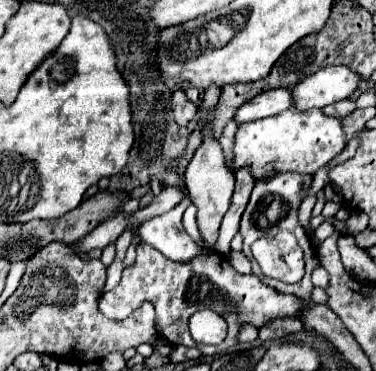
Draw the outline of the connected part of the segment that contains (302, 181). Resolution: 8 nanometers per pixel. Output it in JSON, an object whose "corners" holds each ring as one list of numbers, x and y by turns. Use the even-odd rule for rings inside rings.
{"corners":[[281,172,277,174,273,180,269,180,269,184,255,184,253,188,253,194,249,198,249,204,243,212,243,218,241,218,241,234,243,234,243,254,249,258,251,266,253,266,253,274,257,274,261,278,263,284,275,288,277,292,283,292,283,294,293,294,293,296,299,296,299,298,309,298,309,292,313,288,311,284,311,270,313,266,317,264,317,252,311,244,311,238,309,234,303,230,303,226,299,224,297,220,297,210,299,210,299,204,301,204,301,188,307,188,311,184,311,176,305,176,305,174,299,174,299,172],[279,230,289,230,297,236,299,240,299,246,303,248,303,254,305,254,305,276,303,280,299,280,297,284,285,284,281,280,273,280,273,278,267,278,261,274,255,258,251,256,251,244,257,240,257,238,269,238,269,236,275,236,275,232]]}

